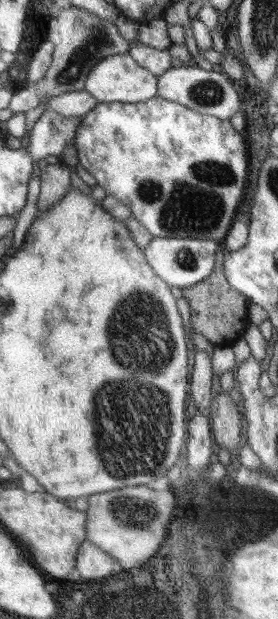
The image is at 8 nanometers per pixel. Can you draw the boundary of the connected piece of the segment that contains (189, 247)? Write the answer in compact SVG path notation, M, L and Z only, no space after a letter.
M160 237L153 238L143 249L143 254L162 280L173 287L183 288L193 287L213 274L217 247L219 247L219 241L214 239Z

